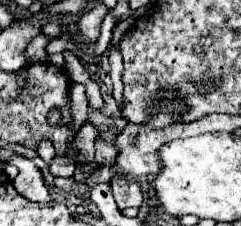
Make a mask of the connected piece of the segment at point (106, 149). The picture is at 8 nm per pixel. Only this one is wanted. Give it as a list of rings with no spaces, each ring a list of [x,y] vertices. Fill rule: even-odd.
[[[101,138],[96,140],[95,150],[94,159],[97,162],[97,167],[103,167],[105,163],[109,163],[109,159],[113,159],[113,155],[118,155],[114,142],[107,142]]]

